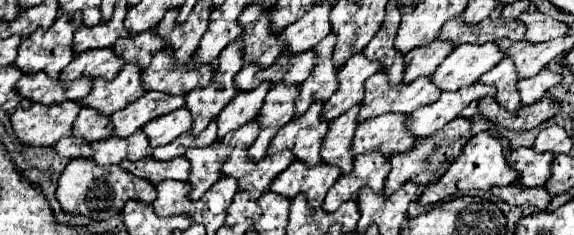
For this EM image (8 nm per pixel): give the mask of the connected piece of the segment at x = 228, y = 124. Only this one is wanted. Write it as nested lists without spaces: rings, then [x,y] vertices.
[[[261,83],[261,87],[257,87],[257,91],[249,91],[249,95],[237,95],[237,99],[233,99],[233,103],[229,103],[229,107],[217,115],[217,141],[223,141],[227,133],[255,119],[257,107],[261,107],[269,89],[269,83]]]

